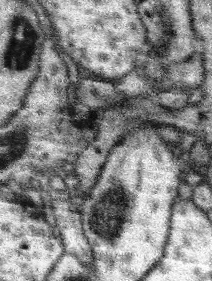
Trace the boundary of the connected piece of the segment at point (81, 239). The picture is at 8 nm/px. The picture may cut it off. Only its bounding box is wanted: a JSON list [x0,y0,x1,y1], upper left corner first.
[51,199,93,263]

